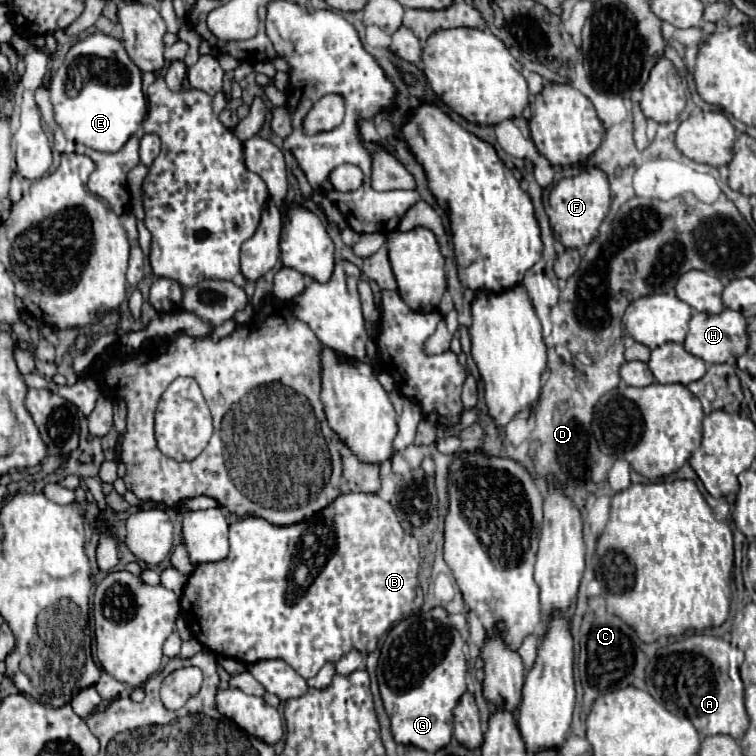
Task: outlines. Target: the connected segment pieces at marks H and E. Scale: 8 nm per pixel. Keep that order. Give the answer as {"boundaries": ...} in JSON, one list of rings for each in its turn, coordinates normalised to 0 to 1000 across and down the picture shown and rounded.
{"boundaries":[[[[959,407],[954,415],[935,415],[935,413],[919,413],[914,418],[914,434],[906,447],[906,463],[917,471],[925,471],[935,481],[956,481],[970,479],[988,463],[988,423],[980,413]]],[[[134,42],[115,48],[89,69],[83,85],[78,87],[67,108],[65,122],[73,146],[73,161],[83,169],[89,185],[107,188],[134,201],[155,201],[171,185],[171,180],[181,175],[194,151],[194,132],[187,119],[187,93],[171,79],[160,53],[152,53]]]]}

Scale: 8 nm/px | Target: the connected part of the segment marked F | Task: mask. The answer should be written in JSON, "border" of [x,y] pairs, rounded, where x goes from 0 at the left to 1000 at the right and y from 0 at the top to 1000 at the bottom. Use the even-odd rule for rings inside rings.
{"border":[[[790,220],[771,222],[763,233],[755,222],[737,222],[734,241],[726,249],[726,291],[731,299],[734,315],[747,328],[771,328],[776,325],[792,304],[792,296],[806,280],[808,270],[808,249],[803,230]]]}

